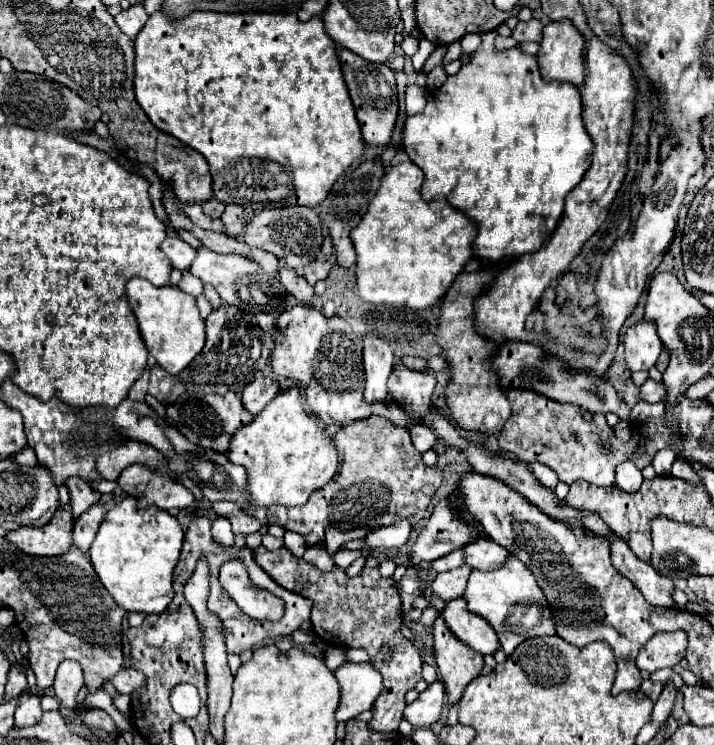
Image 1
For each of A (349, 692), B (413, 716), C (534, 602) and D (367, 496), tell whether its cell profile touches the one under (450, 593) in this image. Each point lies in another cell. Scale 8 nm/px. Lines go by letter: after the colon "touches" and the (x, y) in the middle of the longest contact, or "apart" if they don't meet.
A: apart
B: apart
C: touches (467, 583)
D: apart

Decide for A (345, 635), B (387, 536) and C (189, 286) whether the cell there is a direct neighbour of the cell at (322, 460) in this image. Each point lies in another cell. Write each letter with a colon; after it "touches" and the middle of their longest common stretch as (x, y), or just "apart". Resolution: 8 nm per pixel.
A: apart
B: apart
C: apart

